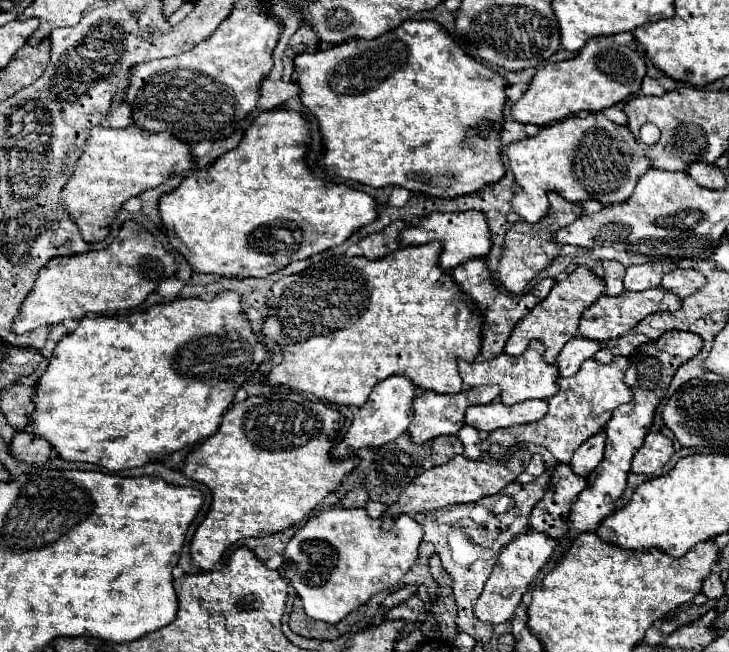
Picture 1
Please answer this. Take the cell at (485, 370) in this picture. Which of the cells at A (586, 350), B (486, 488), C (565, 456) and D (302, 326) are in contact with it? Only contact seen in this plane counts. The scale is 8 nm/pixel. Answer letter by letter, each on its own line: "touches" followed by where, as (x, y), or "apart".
A: touches (557, 369)
B: apart
C: touches (558, 389)
D: touches (458, 369)

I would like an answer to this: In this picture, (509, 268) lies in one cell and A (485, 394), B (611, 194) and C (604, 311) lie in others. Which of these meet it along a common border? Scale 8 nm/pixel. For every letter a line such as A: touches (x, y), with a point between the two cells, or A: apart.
A: apart
B: touches (549, 205)
C: apart

